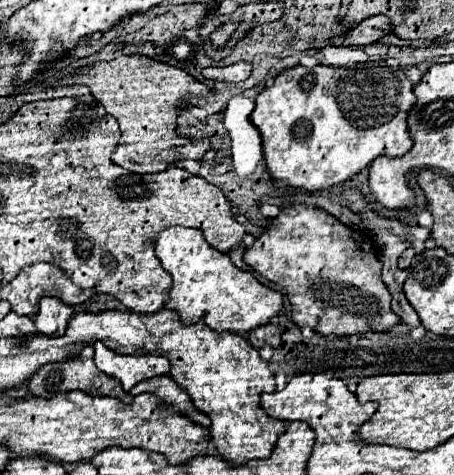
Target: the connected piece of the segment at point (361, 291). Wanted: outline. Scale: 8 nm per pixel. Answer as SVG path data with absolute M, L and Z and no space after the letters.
M303 205L285 207L265 233L255 239L253 247L245 253L245 263L253 271L281 285L289 295L291 317L299 327L311 327L319 335L365 335L365 333L383 333L397 325L401 317L391 309L391 293L381 279L381 263L375 255L373 243L355 229L343 225L337 217L325 213L323 209L307 209Z

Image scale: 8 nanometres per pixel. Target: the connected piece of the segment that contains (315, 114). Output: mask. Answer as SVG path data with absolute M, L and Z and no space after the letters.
M377 61L341 69L329 65L305 69L307 67L293 67L277 75L273 85L265 87L257 95L255 109L251 113L251 121L261 133L265 165L275 181L285 181L287 185L301 187L305 191L329 189L349 181L377 157L401 157L411 149L413 141L407 133L407 113L415 103L415 95L403 69Z

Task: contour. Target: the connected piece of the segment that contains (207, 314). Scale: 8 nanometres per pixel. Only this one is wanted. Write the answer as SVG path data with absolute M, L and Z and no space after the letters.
M169 227L159 233L159 239L155 243L155 255L159 257L161 265L165 271L171 273L173 277L173 289L169 293L167 309L177 309L179 317L185 324L195 323L199 317L207 319L207 325L213 327L215 331L251 331L257 325L267 325L275 315L279 315L283 307L283 295L279 291L273 291L265 285L261 285L253 273L243 271L233 265L227 253L217 251L211 247L203 231L197 231L193 227Z

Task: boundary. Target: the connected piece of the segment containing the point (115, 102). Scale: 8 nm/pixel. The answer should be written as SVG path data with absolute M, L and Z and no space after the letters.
M123 55L113 61L97 61L63 77L61 83L83 83L91 89L97 103L113 115L121 127L121 141L111 159L131 173L157 173L169 165L193 159L203 161L209 155L209 139L189 139L177 133L177 115L181 103L191 97L207 97L213 89L197 81L179 67L171 67L147 55Z

